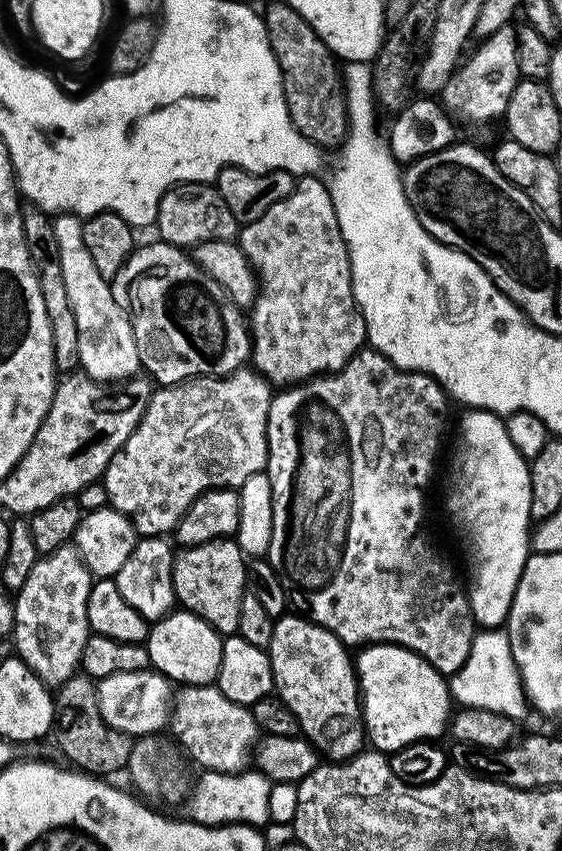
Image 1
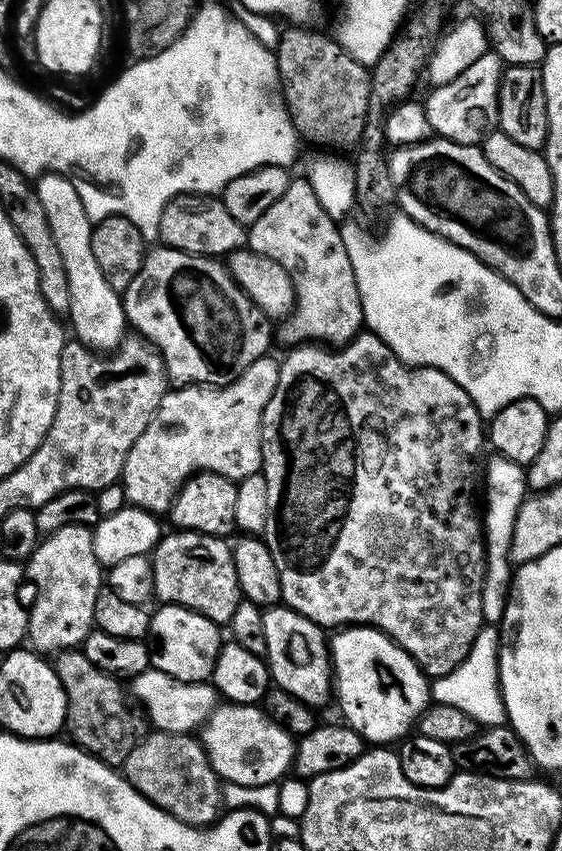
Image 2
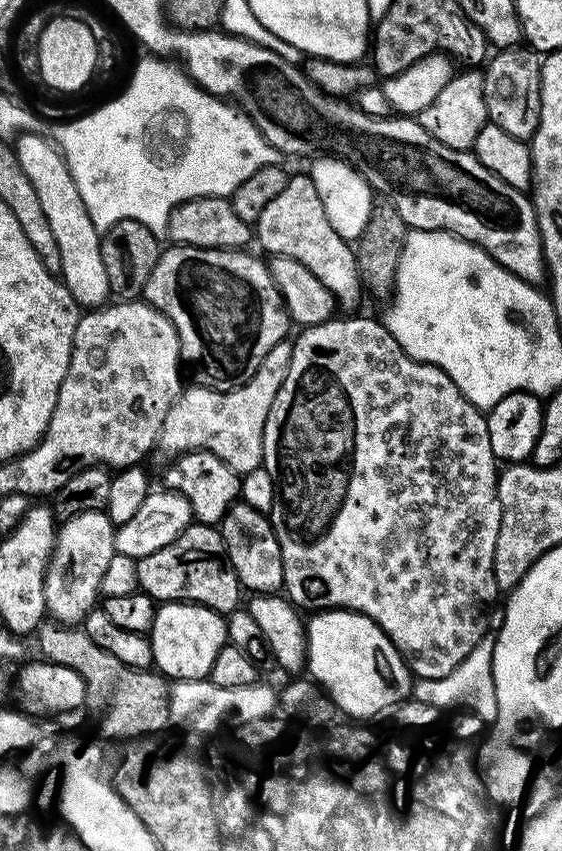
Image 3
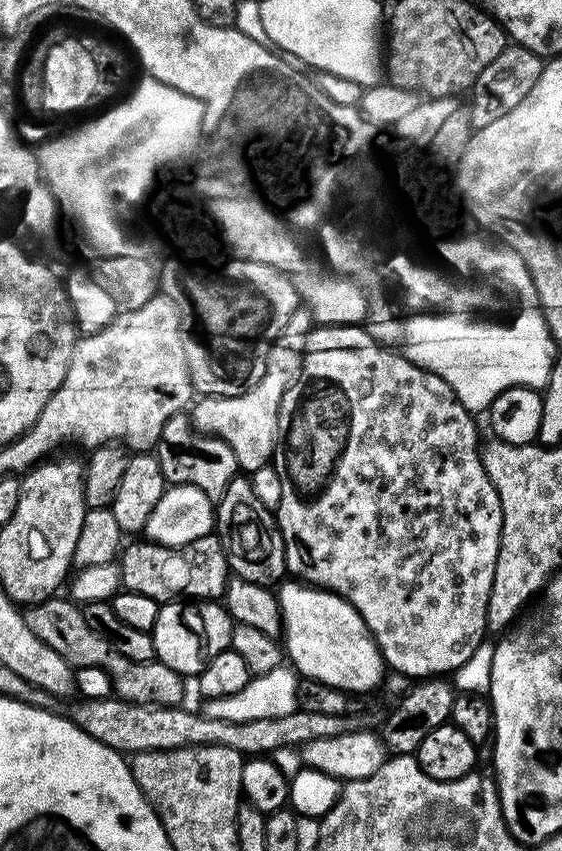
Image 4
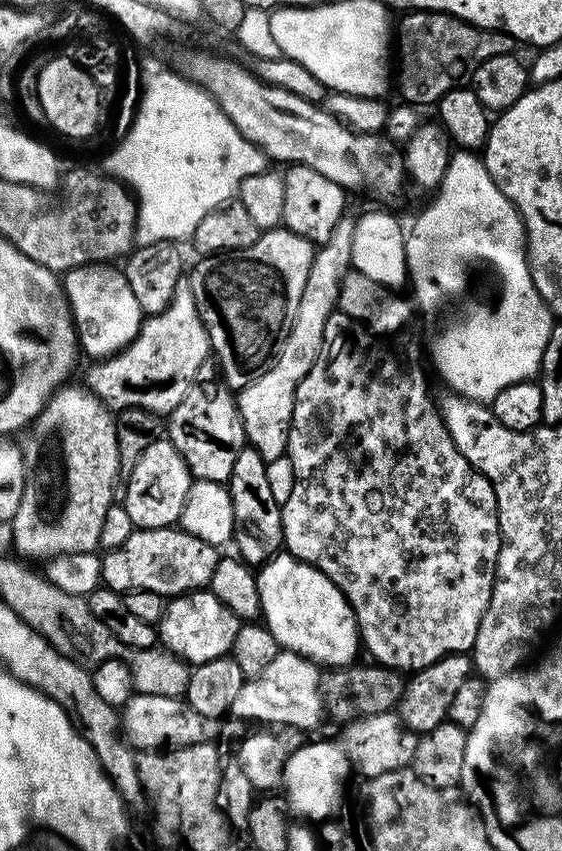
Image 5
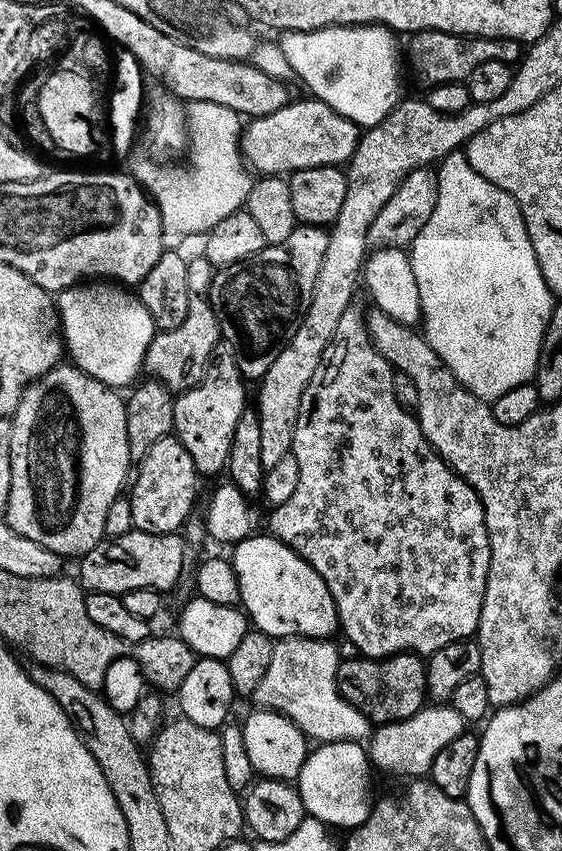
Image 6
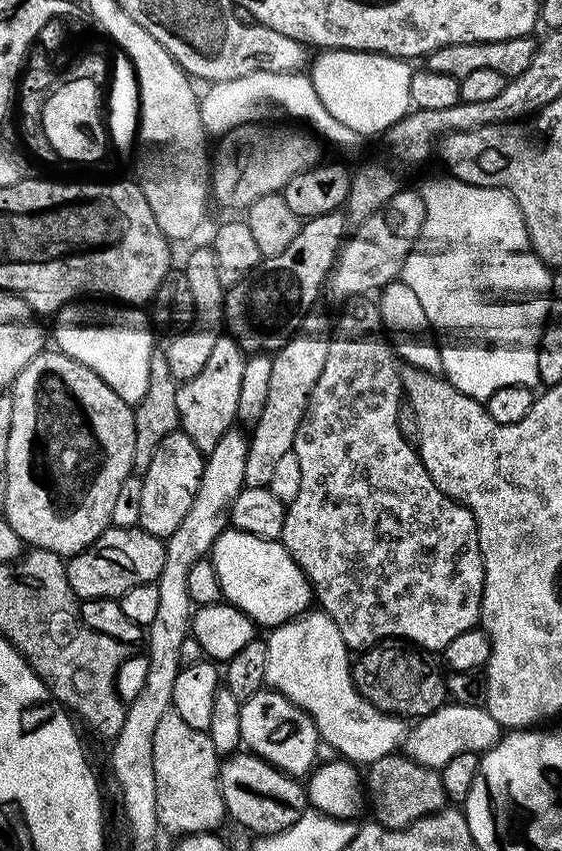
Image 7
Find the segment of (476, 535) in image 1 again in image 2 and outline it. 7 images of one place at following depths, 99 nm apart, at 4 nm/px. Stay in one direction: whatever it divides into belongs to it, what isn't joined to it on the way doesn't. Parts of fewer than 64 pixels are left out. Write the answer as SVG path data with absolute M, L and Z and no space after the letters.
M492 458L488 464L488 509L482 512L482 527L486 541L486 567L484 570L484 618L500 622L504 618L504 603L508 600L510 581L514 575L510 563L514 522L520 505L526 499L526 472L521 465L503 458Z

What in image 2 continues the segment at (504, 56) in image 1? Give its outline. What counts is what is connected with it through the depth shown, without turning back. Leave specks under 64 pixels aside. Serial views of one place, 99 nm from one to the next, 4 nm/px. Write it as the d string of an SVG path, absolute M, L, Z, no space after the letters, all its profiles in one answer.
M489 50L464 70L452 82L435 85L424 100L424 110L435 135L462 145L481 145L498 126L497 92L500 89L504 63L500 56Z

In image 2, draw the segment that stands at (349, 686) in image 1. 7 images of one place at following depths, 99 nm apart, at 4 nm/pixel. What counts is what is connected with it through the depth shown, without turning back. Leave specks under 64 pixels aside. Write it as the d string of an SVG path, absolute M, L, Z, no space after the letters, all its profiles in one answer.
M287 606L263 609L262 630L266 634L266 663L273 685L320 710L334 692L334 677L330 667L330 648L319 624L307 620L302 614Z

